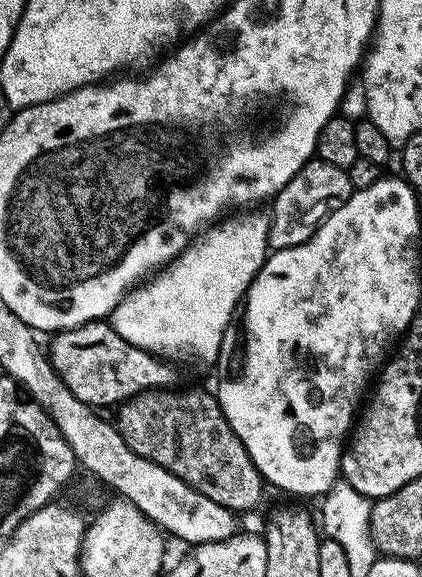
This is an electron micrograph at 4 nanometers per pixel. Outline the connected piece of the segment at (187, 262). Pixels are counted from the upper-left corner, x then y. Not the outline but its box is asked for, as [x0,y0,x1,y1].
[110,211,270,365]

